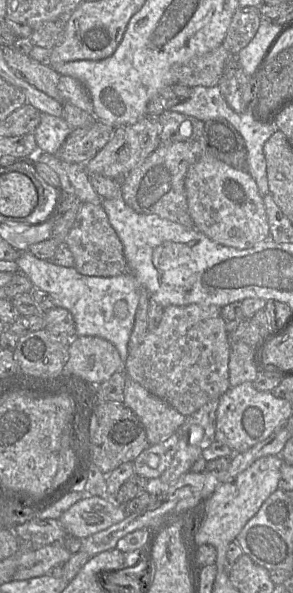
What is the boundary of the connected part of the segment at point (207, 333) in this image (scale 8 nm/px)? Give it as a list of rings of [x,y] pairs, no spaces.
[[[170,305],[164,308],[156,329],[129,351],[125,369],[135,382],[166,401],[184,416],[219,398],[230,388],[230,346],[226,321],[215,305]]]

